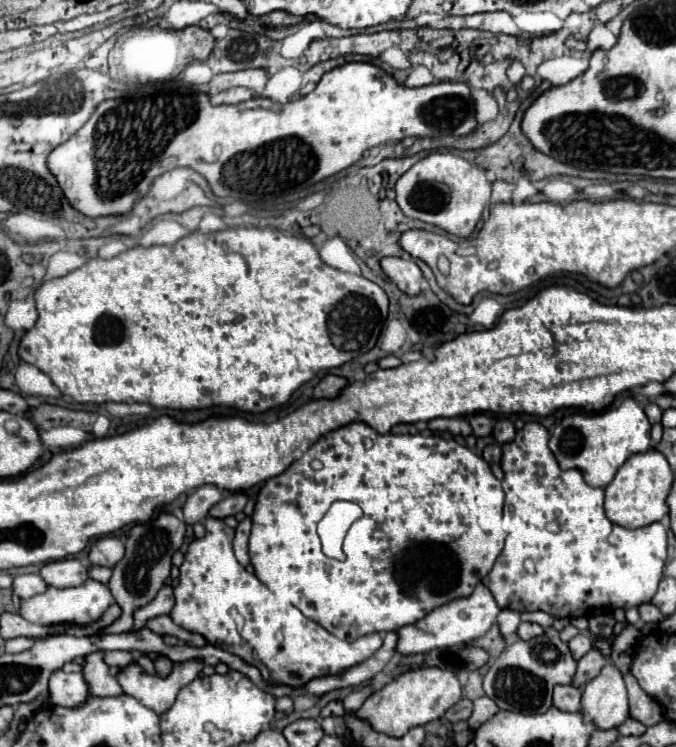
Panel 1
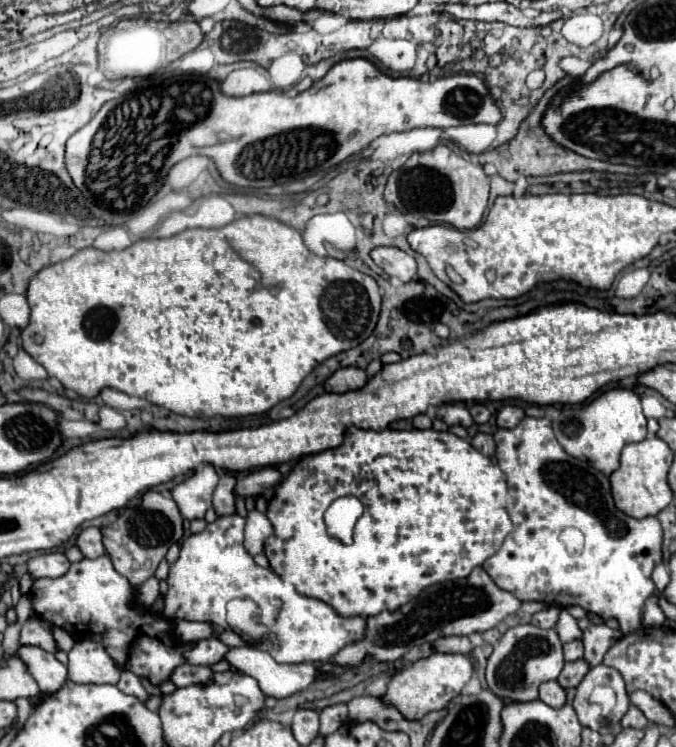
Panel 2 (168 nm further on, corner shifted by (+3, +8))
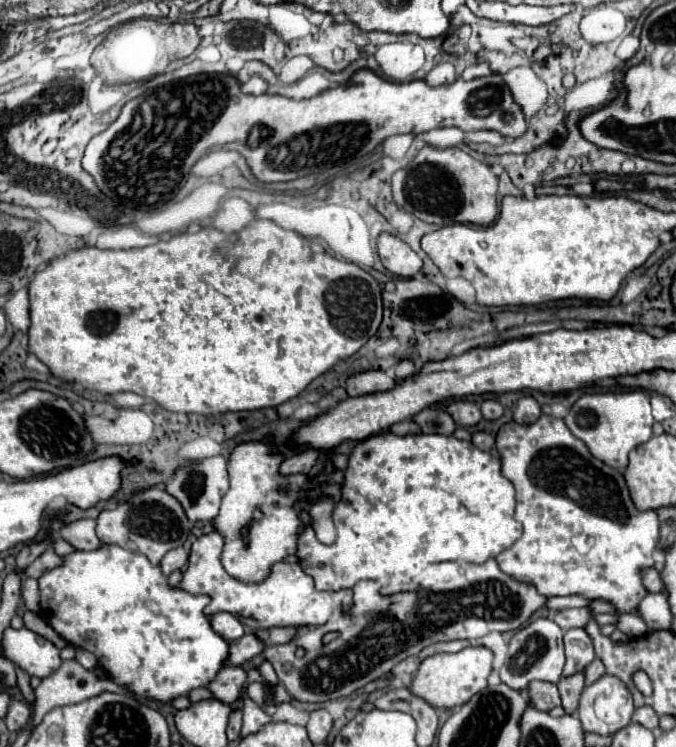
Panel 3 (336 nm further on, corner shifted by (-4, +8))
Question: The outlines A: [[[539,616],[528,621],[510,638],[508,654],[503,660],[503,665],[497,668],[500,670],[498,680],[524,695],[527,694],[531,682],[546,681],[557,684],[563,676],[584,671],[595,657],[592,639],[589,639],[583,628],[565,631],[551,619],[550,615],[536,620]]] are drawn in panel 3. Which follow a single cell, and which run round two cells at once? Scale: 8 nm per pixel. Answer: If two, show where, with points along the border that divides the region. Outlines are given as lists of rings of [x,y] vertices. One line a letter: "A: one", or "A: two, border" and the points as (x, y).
A: two, border (565, 631), (562, 638), (564, 646), (563, 675)

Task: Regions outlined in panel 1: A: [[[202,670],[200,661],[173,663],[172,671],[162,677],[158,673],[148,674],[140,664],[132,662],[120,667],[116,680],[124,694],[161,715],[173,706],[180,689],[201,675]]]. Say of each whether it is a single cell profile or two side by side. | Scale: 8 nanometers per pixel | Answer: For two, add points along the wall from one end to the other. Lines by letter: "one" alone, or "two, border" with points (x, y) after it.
A: one

